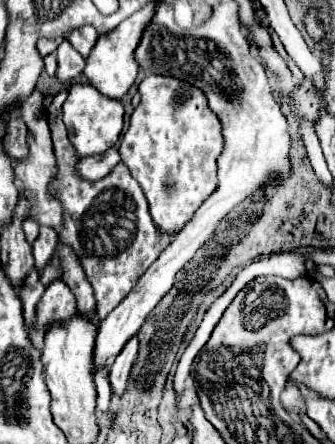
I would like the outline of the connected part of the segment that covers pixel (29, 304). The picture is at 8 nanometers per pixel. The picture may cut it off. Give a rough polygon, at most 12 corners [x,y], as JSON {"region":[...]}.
{"region":[[32,271],[20,291],[26,323],[34,317],[34,307],[44,293],[38,273]]}

